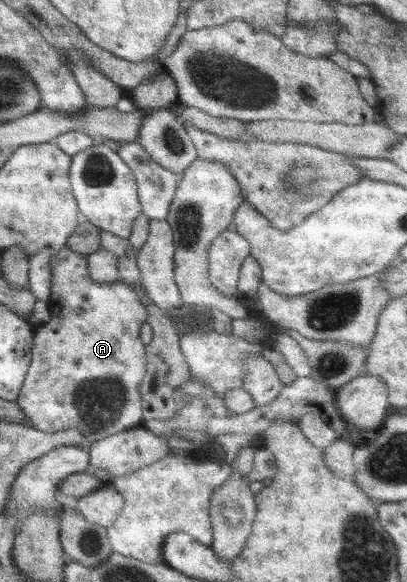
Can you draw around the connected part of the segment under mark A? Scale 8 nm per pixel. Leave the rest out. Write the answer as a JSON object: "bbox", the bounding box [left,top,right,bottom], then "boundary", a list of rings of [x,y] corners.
{"bbox":[16,245,147,442],"boundary":[[[64,245],[58,253],[51,258],[52,280],[50,296],[47,301],[50,308],[51,319],[45,323],[38,323],[34,329],[34,344],[32,347],[32,360],[25,374],[23,385],[21,386],[16,402],[25,414],[28,425],[33,429],[40,429],[45,433],[53,433],[54,431],[63,431],[64,429],[76,429],[80,434],[90,442],[99,441],[105,436],[117,435],[125,430],[142,426],[142,408],[140,401],[140,385],[146,374],[146,346],[140,339],[140,327],[146,322],[147,310],[130,285],[122,281],[113,282],[111,284],[101,284],[93,281],[88,270],[88,256],[73,251],[68,245]]]}

